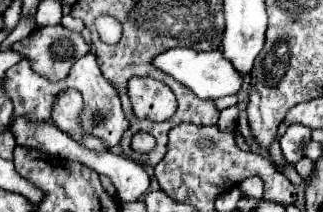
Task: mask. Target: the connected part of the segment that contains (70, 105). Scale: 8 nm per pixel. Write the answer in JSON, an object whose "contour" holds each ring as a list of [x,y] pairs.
{"contour":[[[68,89],[66,93],[62,93],[62,97],[58,97],[58,101],[54,105],[54,123],[62,131],[66,131],[74,141],[78,141],[90,149],[106,151],[102,141],[94,141],[94,137],[86,137],[78,129],[78,113],[80,111],[82,111],[82,95],[78,91]]]}

